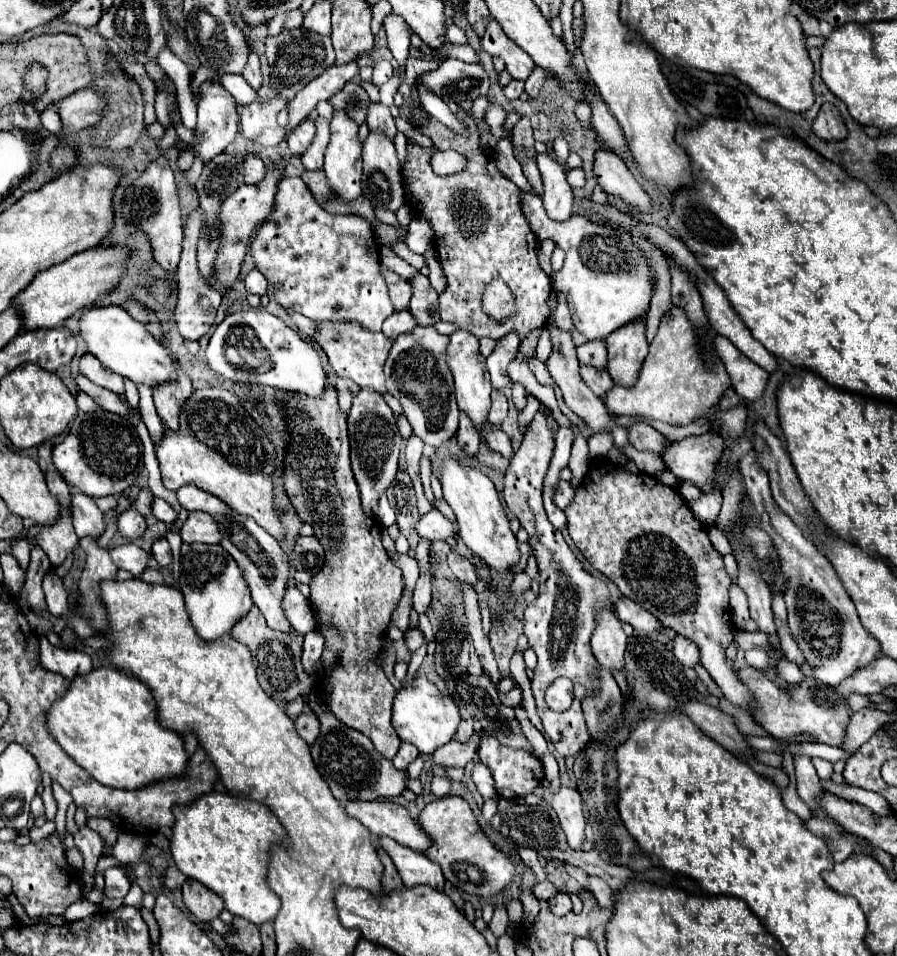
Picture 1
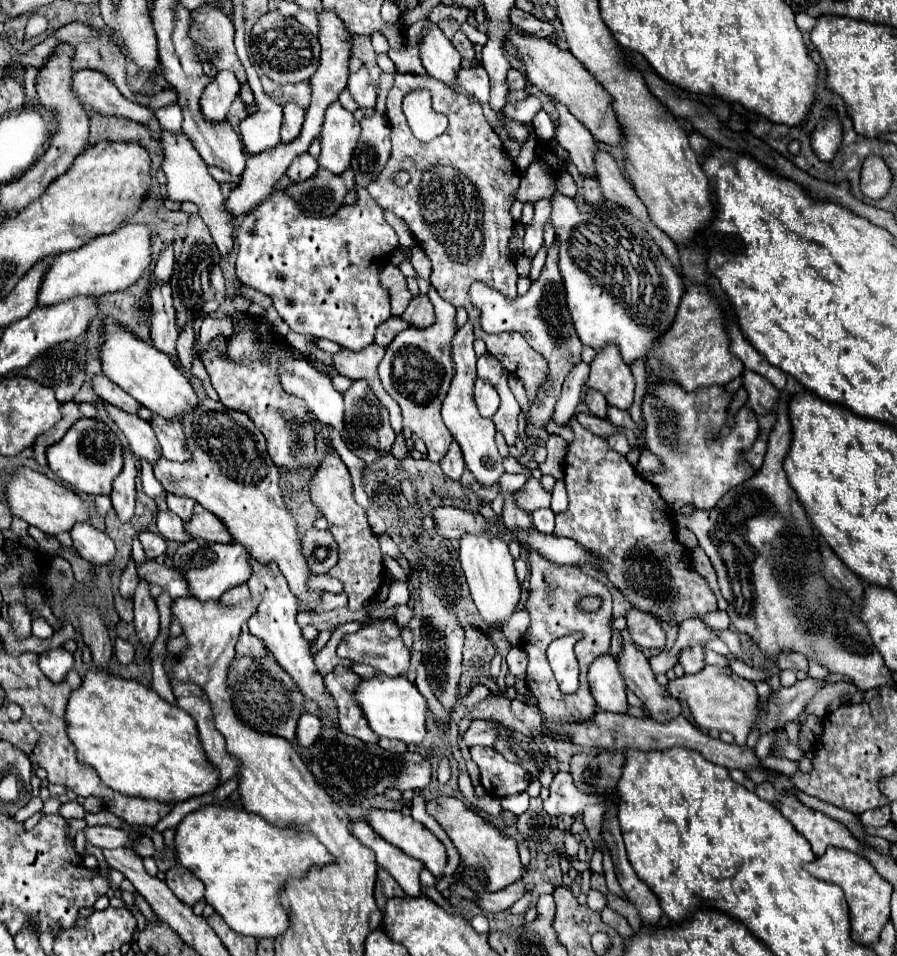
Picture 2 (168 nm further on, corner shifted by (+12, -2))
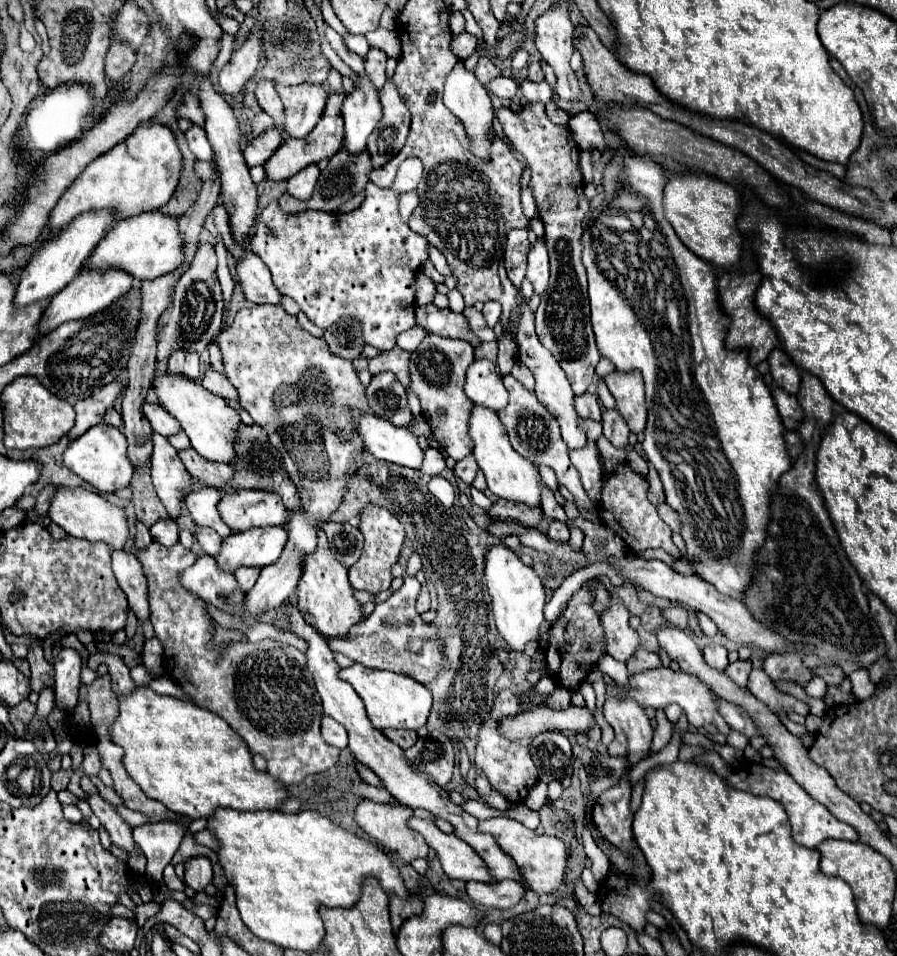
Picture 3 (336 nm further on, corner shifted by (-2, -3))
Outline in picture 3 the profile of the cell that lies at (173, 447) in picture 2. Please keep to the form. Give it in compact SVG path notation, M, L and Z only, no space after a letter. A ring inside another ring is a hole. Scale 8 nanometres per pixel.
M192 447L186 451L180 451L180 459L196 481L200 481L212 489L218 489L220 493L234 493L234 489L230 487L234 469L230 469L230 465L206 461L204 457L198 457L198 453L194 453Z

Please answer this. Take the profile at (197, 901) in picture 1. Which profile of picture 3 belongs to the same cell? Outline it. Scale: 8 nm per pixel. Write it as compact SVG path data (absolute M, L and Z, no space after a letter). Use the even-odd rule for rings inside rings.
M192 857L184 863L184 881L194 891L202 891L212 881L212 865L208 857Z

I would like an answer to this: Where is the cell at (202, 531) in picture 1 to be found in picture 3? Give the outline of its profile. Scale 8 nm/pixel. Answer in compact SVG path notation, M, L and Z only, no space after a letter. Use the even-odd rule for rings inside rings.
M240 489L238 493L230 493L230 497L222 497L218 511L234 531L286 525L288 521L288 511L280 495L262 489Z

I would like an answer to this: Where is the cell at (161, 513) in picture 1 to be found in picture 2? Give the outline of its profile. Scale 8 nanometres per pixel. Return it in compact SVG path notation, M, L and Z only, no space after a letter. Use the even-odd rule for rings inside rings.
M158 512L156 516L156 526L158 532L166 538L166 540L176 540L176 542L188 542L190 536L184 534L184 526L180 516L176 516L174 512Z

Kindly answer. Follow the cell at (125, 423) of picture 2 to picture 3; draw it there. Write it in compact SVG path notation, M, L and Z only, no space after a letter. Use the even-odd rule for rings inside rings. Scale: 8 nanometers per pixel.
M154 433L152 441L154 441L154 453L150 457L152 483L168 515L172 519L178 519L182 515L182 501L186 493L192 489L190 475L186 473L186 467L182 465L176 449L168 443L166 437Z

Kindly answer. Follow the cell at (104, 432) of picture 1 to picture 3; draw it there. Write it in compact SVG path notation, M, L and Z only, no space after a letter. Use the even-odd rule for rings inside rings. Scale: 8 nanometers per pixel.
M100 423L100 425L94 425L84 435L70 441L70 445L64 451L64 463L68 469L72 469L76 475L80 475L84 481L88 481L96 489L118 491L122 487L128 487L134 475L134 465L128 459L126 447L128 447L126 437L120 429Z

